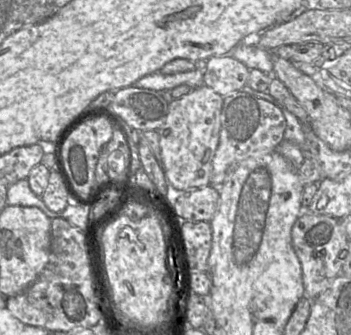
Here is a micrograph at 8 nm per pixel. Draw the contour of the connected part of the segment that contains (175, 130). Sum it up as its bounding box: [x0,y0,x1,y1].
[157,85,224,191]

